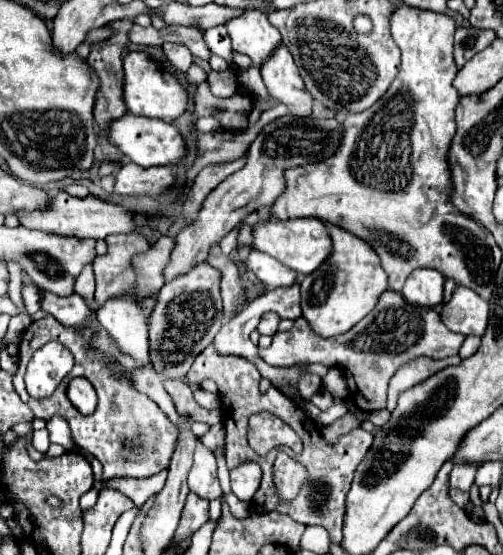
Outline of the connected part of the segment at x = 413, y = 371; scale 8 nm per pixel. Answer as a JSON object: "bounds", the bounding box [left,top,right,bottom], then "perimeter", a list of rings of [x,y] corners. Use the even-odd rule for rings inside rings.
{"bounds":[388,356,460,410],"perimeter":[[[450,356],[450,358],[444,358],[444,360],[416,358],[416,360],[404,364],[394,374],[394,378],[390,380],[390,388],[388,388],[388,410],[394,410],[400,392],[404,392],[404,390],[408,390],[408,388],[424,382],[426,378],[430,378],[438,370],[442,370],[446,366],[454,366],[454,364],[460,364],[460,356]]]}

